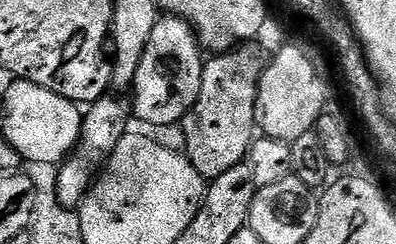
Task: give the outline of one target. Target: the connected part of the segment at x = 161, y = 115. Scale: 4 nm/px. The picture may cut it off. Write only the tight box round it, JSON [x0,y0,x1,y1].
[132,16,204,126]

